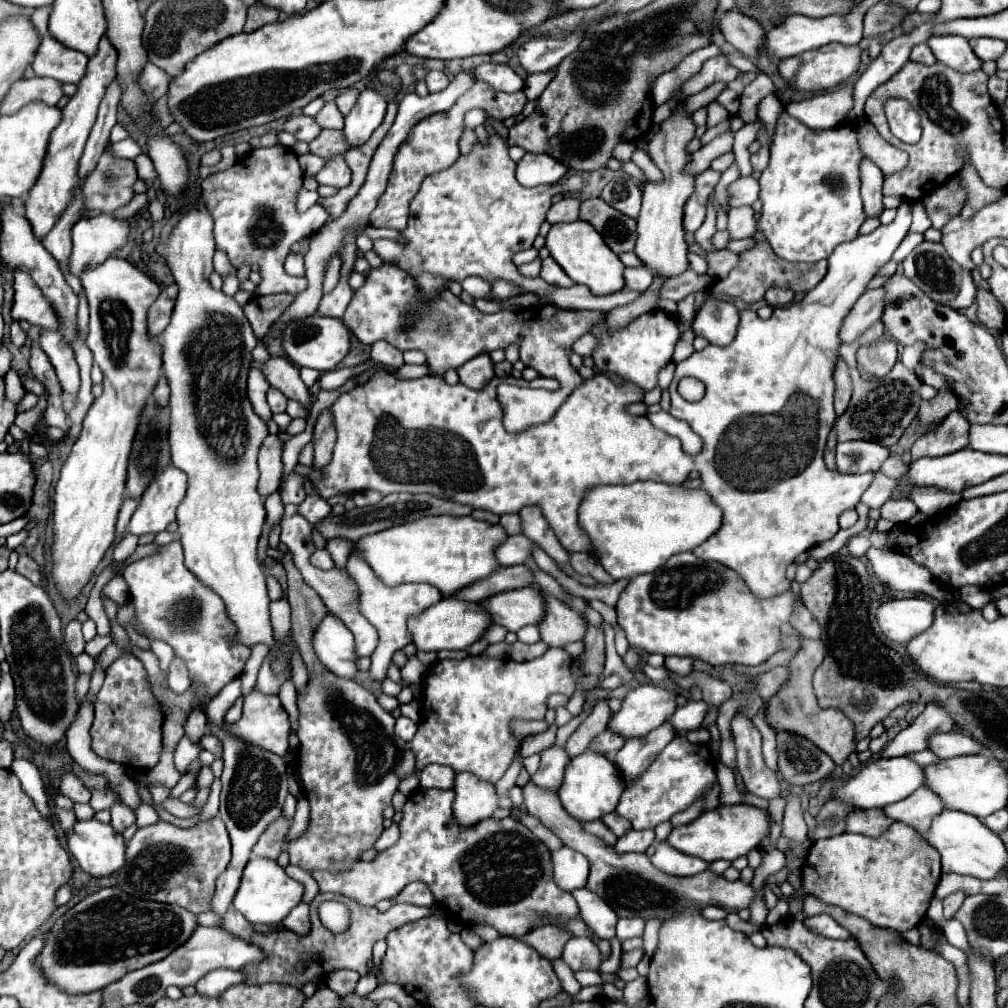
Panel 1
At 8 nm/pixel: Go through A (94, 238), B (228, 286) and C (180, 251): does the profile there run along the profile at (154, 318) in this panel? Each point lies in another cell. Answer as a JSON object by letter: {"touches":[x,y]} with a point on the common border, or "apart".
{"A":"apart","B":"apart","C":{"touches":[171,310]}}

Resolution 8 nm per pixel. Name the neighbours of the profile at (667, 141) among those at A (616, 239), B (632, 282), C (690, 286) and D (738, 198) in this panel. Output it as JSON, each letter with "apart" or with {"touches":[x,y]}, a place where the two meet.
{"A":{"touches":[636,234]},"B":{"touches":[649,270]},"C":{"touches":[677,274]},"D":"apart"}

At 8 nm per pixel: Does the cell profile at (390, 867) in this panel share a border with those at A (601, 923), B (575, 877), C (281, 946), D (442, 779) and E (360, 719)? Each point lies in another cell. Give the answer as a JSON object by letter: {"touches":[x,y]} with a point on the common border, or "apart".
{"A":{"touches":[577,903]},"B":{"touches":[553,878]},"C":{"touches":[348,897]},"D":{"touches":[434,787]},"E":{"touches":[334,869]}}

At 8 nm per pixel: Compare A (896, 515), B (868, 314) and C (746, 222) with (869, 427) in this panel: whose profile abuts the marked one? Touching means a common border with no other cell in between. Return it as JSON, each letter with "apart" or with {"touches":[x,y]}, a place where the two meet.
{"A":"apart","B":{"touches":[861,334]},"C":"apart"}

